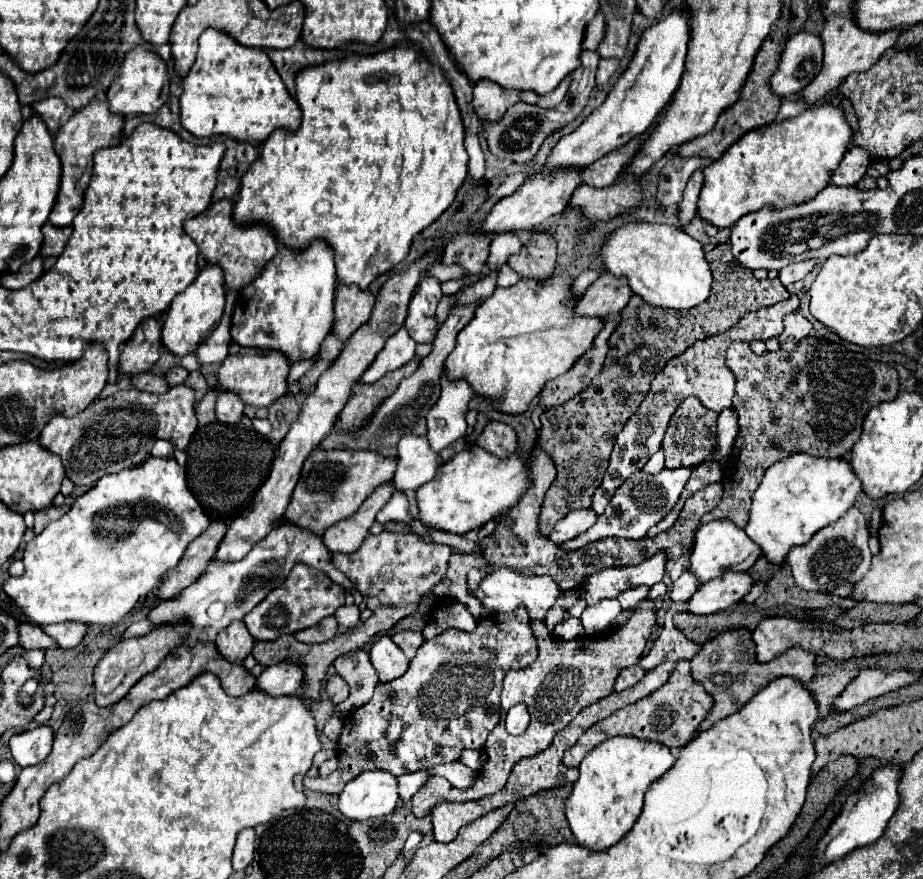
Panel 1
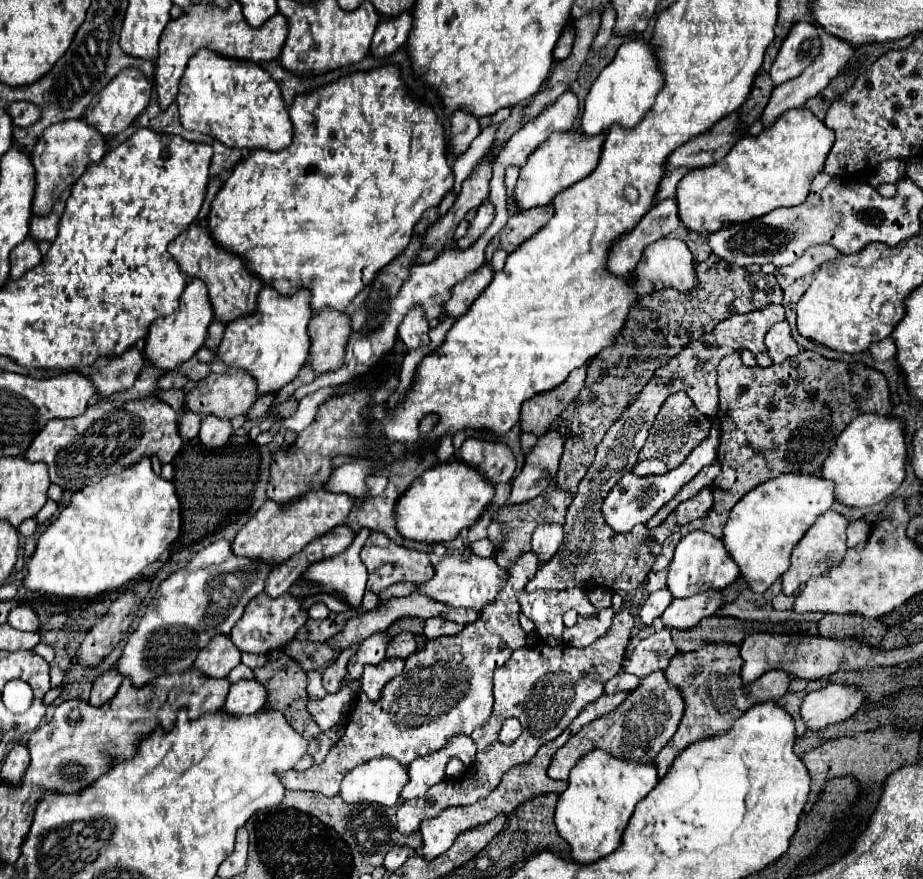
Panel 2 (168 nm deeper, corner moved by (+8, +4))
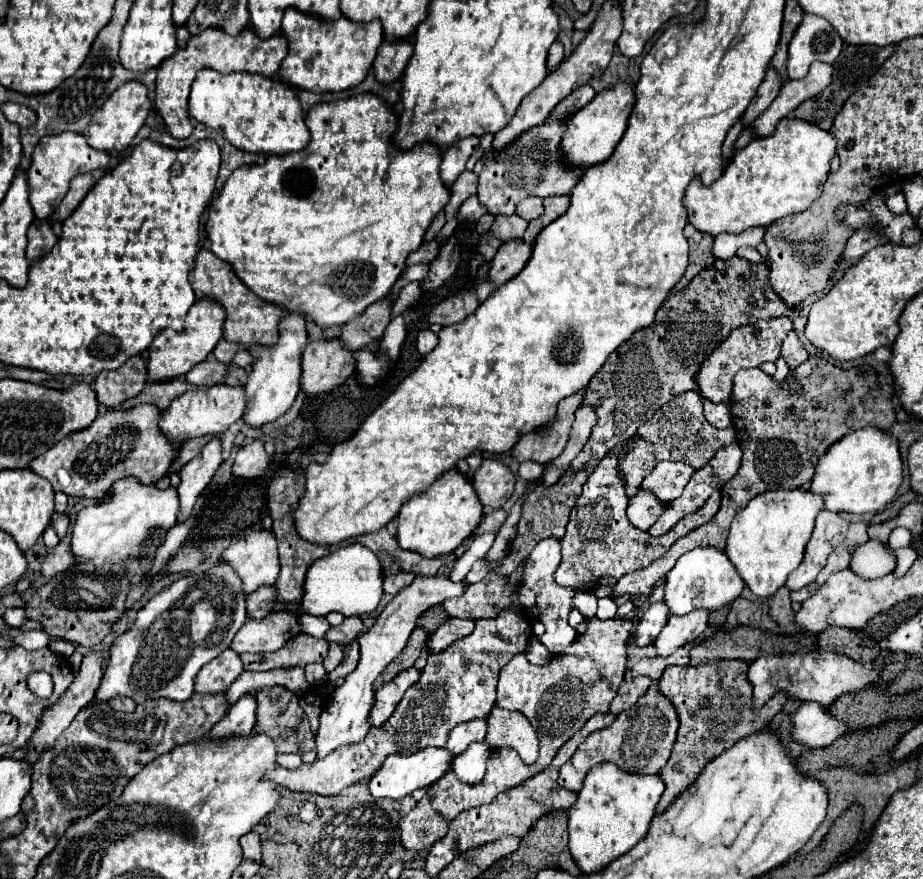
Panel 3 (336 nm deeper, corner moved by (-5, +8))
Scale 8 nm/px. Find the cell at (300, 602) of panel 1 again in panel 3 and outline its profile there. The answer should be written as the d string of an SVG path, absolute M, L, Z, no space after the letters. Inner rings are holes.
M269 612L261 620L249 618L235 634L231 648L235 652L275 652L301 632L299 616L293 612Z

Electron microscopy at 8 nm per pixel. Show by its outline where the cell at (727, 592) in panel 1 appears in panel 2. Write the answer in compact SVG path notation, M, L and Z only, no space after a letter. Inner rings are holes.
M718 590L702 592L684 600L672 600L672 604L664 610L662 624L664 628L672 630L688 630L694 628L702 618L712 616L722 606L722 594Z

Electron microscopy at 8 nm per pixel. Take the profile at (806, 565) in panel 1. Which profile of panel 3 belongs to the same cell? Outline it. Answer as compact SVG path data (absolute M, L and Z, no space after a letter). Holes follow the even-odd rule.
M823 510L815 520L815 530L811 540L807 542L803 562L789 576L785 586L789 590L801 590L803 586L815 582L817 574L827 562L827 556L845 540L847 528L849 528L849 522L841 518L837 512Z

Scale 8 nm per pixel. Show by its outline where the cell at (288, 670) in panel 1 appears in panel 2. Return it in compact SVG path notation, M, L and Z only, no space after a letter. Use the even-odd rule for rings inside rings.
M240 680L230 686L226 704L222 710L232 716L242 716L242 714L256 714L264 708L266 692L264 686L258 684L256 680Z

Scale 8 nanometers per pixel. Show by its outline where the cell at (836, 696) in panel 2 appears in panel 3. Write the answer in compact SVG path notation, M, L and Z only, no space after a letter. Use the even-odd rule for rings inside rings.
M817 702L801 704L799 710L793 714L793 722L795 740L807 744L809 748L829 746L849 728L845 720L839 720L837 716L829 714L829 710Z

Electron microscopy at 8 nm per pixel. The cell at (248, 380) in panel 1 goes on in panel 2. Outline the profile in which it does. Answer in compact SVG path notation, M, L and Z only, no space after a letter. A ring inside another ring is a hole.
M230 368L226 374L210 374L208 378L200 380L196 388L188 390L184 396L186 410L200 412L202 416L214 414L228 420L232 420L234 416L246 414L254 402L256 402L256 380L252 380L246 372L240 372L238 368Z

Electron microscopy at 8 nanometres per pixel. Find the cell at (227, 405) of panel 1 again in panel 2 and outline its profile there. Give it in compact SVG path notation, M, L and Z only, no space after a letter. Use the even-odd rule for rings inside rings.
M206 416L206 418L202 418L198 442L202 448L208 448L208 452L216 452L230 440L230 434L232 434L230 420Z

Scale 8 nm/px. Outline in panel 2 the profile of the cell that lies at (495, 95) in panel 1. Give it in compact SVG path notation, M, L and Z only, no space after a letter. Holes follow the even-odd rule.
M458 110L450 116L450 140L448 140L448 158L456 158L468 150L472 140L480 134L478 118L470 116L464 110Z

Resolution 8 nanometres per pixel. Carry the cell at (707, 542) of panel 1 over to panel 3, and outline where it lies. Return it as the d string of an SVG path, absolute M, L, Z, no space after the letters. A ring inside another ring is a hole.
M699 546L691 552L683 554L675 568L667 574L665 580L665 604L669 606L671 614L689 614L695 608L709 608L717 610L735 598L739 598L745 582L737 574L735 566L727 558L727 554L721 548L715 546Z

